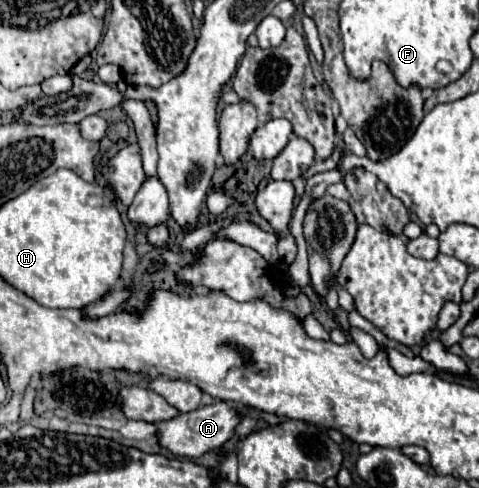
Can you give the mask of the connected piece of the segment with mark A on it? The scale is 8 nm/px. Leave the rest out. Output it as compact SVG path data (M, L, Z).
M216 401L212 405L204 405L204 407L198 407L194 411L180 413L174 419L156 423L156 429L158 429L158 437L160 437L162 447L172 451L174 455L196 459L202 453L220 449L228 439L232 439L234 431L236 431L236 425L240 421L242 421L242 417L240 417L240 413L234 405L230 405L226 401Z

